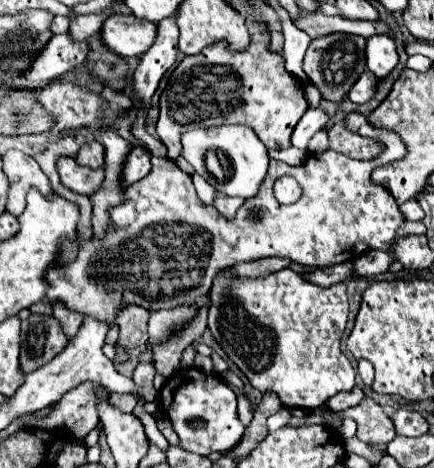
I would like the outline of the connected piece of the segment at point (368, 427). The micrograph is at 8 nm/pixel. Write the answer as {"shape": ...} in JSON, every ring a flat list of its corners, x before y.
{"shape":[[365,398,355,408,349,408,341,413,333,413,333,417,324,420,322,424,327,426,326,422,332,422,337,418,342,420,353,418,357,422,357,438,367,444,389,444,397,436,395,426,389,420,389,416,371,398]]}

